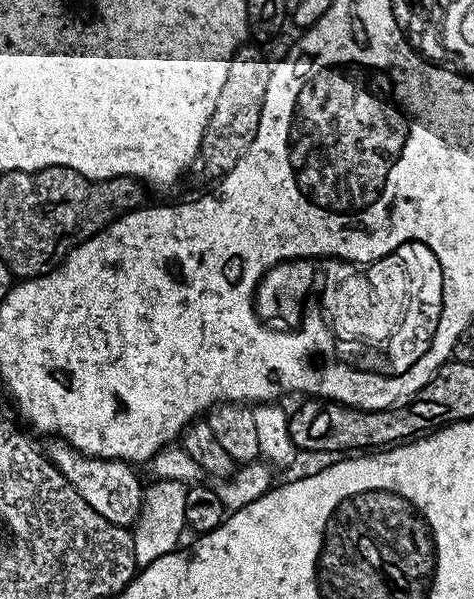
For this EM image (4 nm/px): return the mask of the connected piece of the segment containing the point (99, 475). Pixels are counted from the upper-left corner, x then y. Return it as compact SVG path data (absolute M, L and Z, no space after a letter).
M56 438L52 445L46 448L46 455L52 461L53 466L64 475L64 479L106 518L115 524L125 526L135 525L140 517L140 509L143 506L145 489L136 477L137 469L133 465L122 460L103 460L97 456L84 456L77 448L72 448L65 440Z

